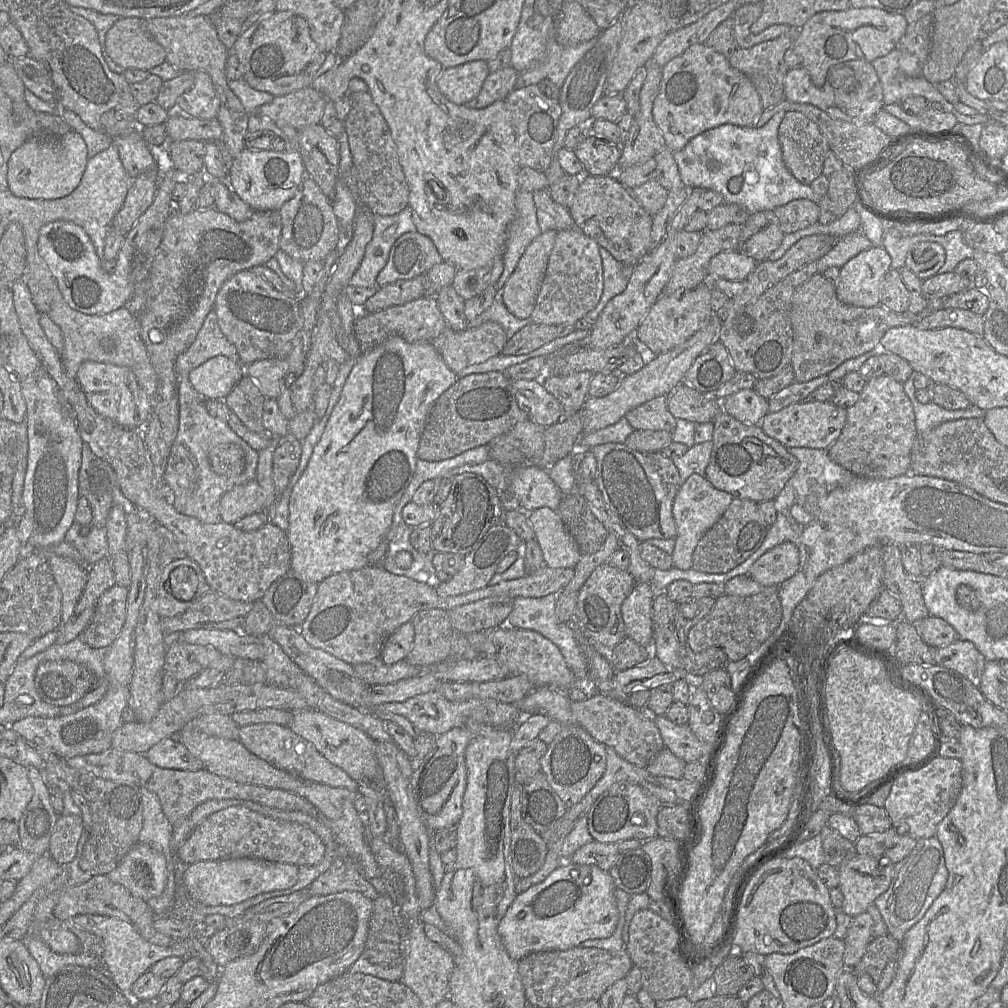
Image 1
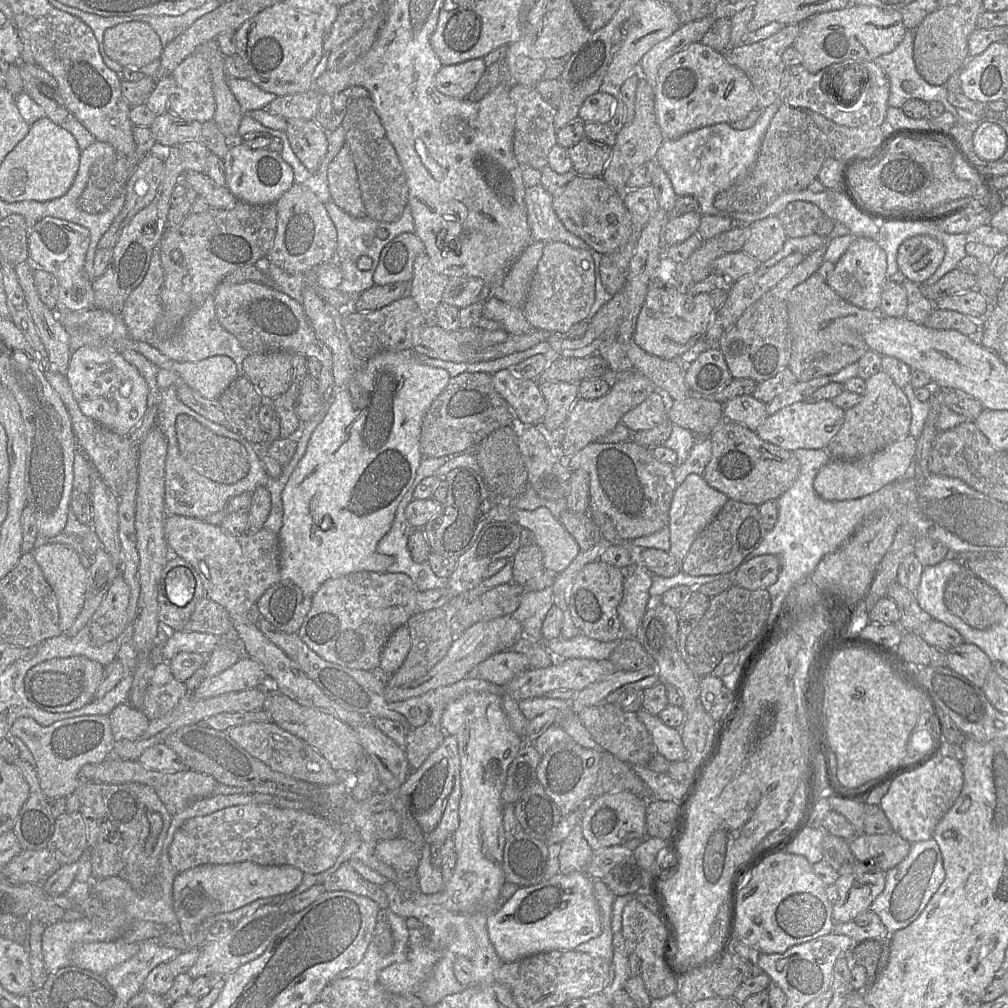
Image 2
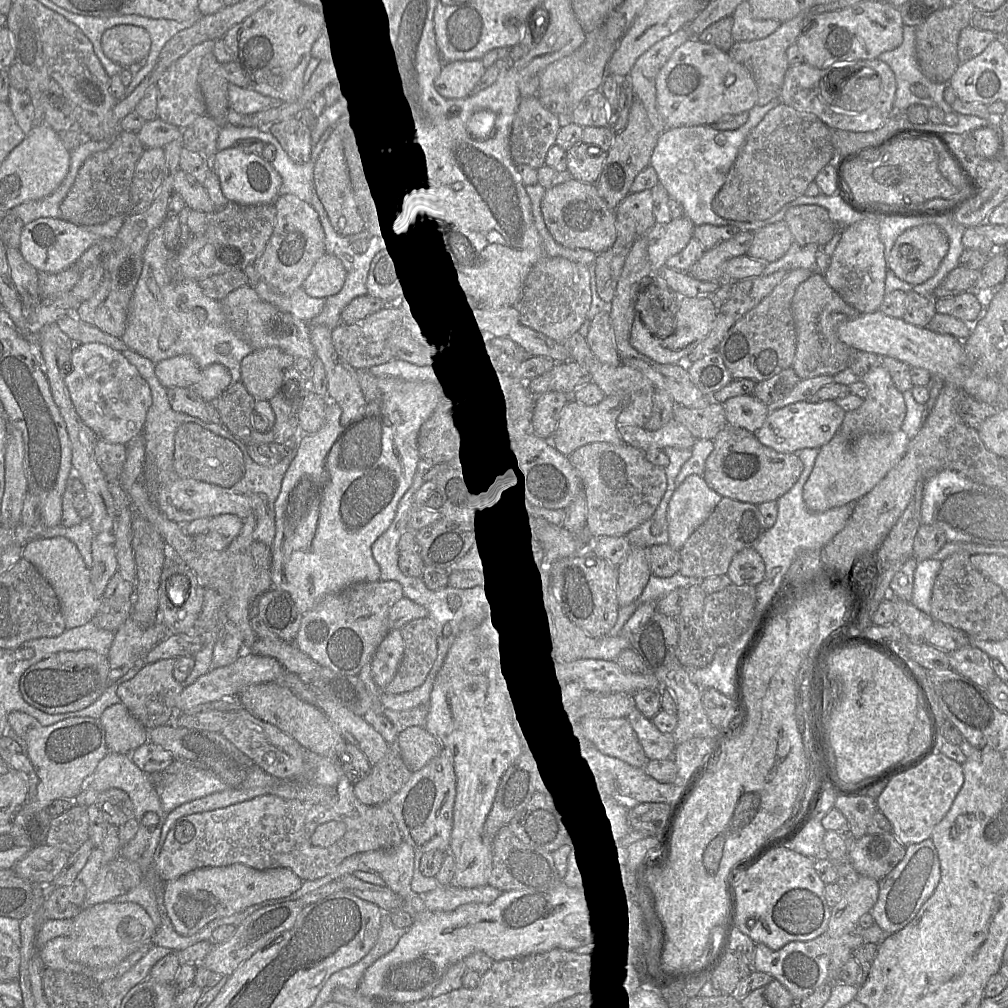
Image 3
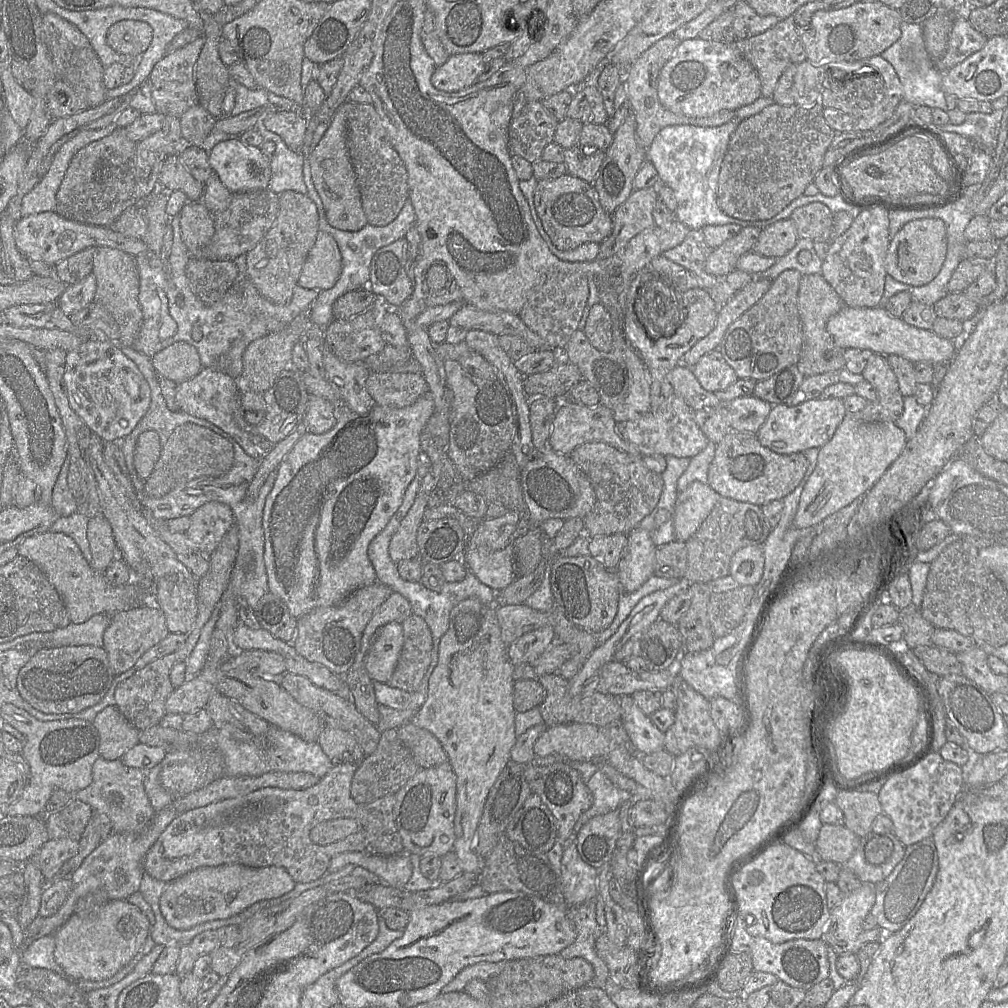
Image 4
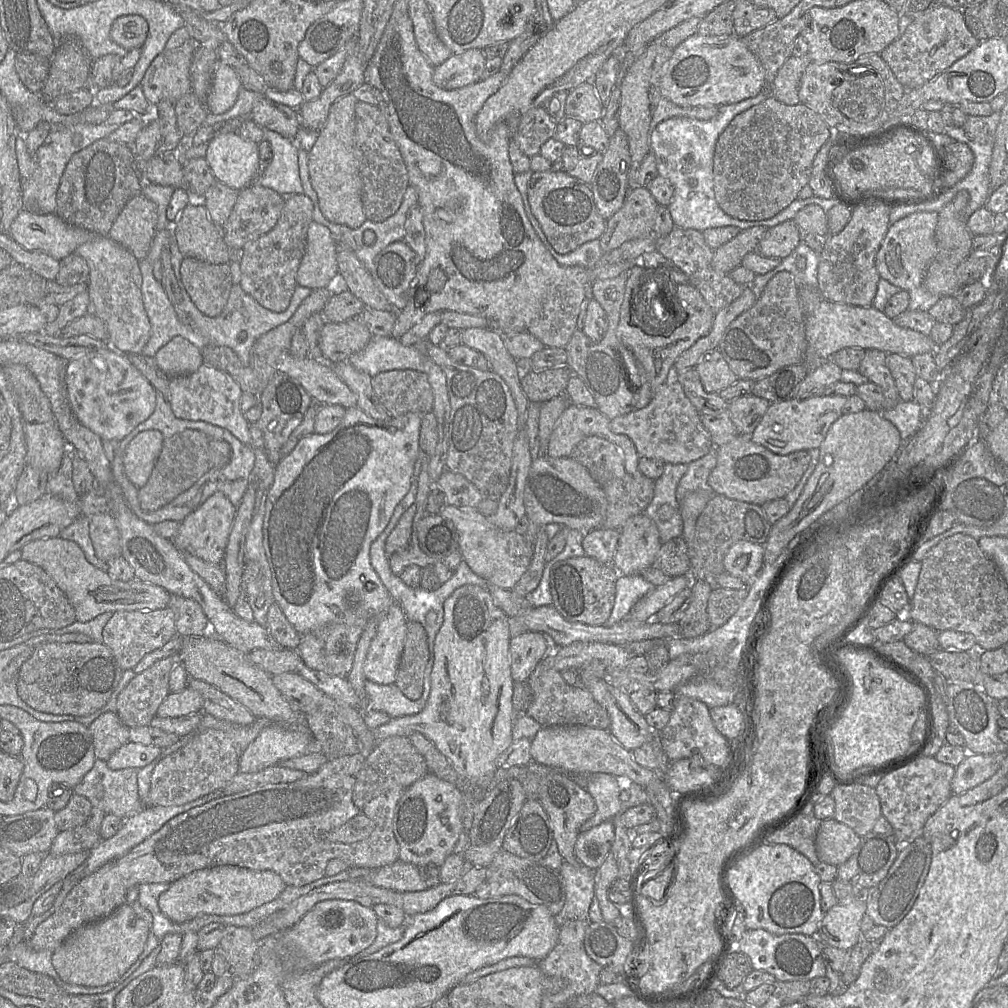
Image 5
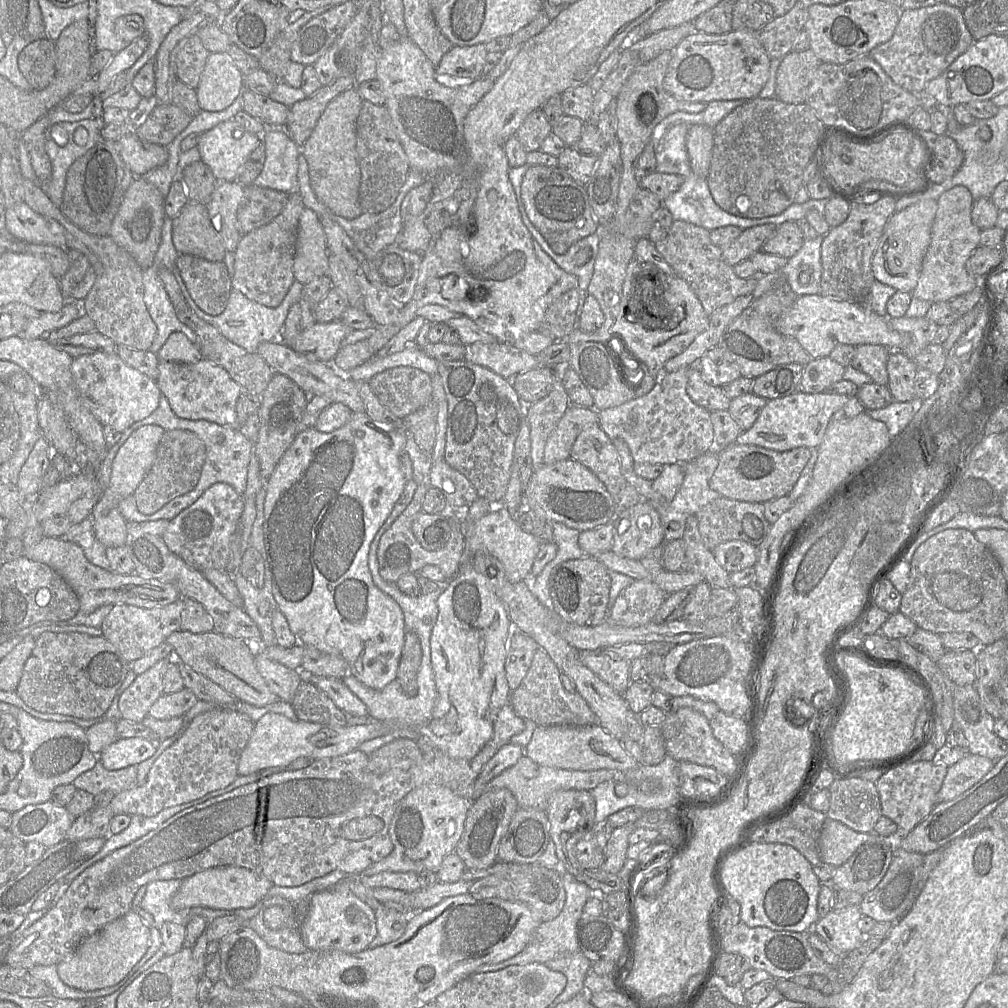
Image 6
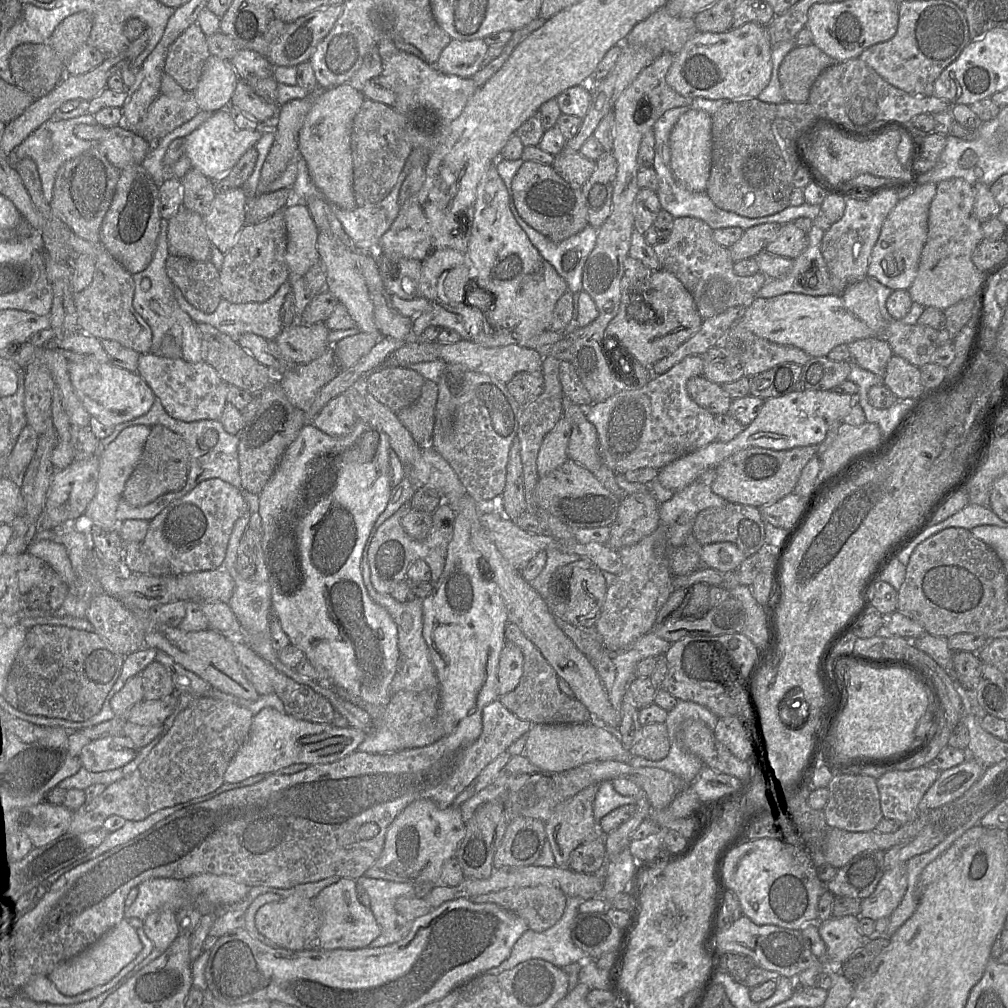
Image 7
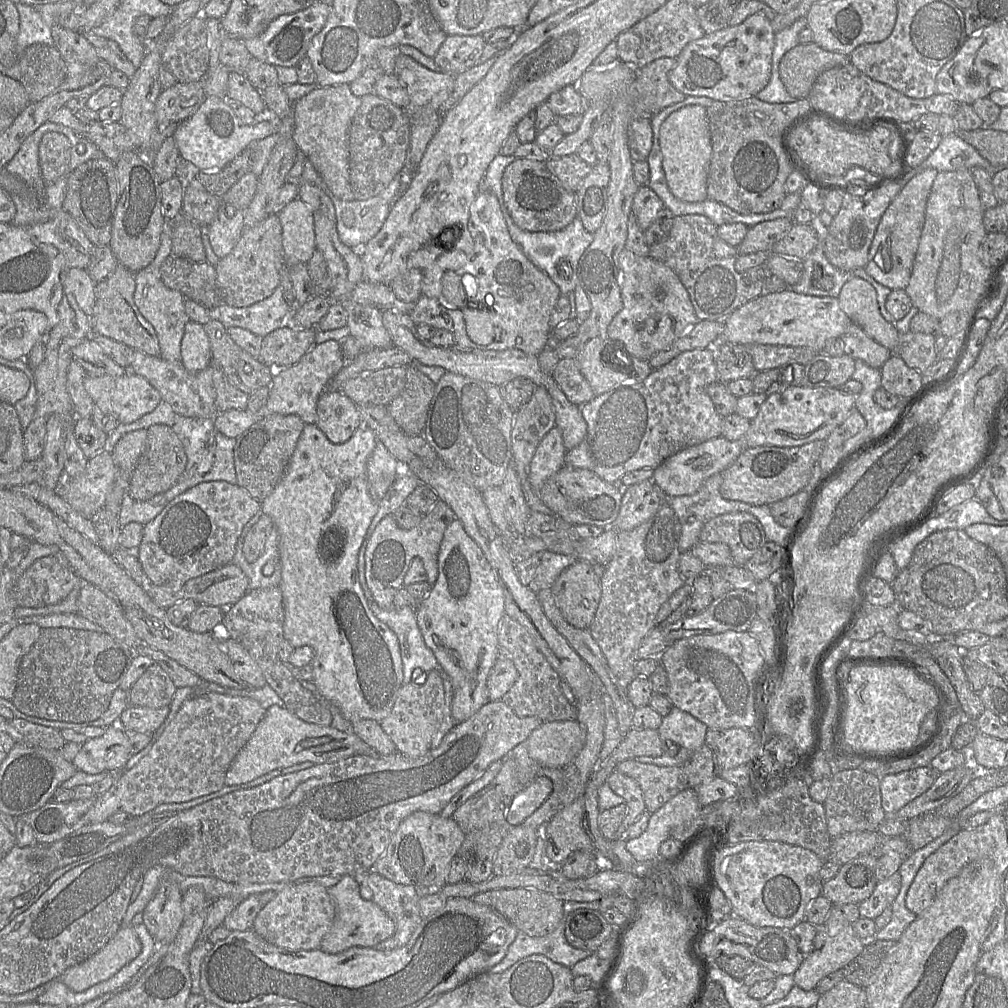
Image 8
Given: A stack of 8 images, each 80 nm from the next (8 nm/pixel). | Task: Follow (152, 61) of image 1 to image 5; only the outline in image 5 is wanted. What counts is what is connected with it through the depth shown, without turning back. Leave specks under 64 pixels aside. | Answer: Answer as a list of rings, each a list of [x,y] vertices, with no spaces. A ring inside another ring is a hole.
[[[140,15],[118,17],[110,29],[110,37],[127,51],[142,48],[148,36],[149,26]]]

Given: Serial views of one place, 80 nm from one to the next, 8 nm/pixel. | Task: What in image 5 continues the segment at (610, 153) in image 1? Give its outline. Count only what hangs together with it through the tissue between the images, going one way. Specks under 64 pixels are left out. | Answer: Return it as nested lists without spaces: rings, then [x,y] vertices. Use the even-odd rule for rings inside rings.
[[[566,146],[561,157],[562,171],[585,184],[590,184],[602,158],[601,153],[582,155],[580,146]]]

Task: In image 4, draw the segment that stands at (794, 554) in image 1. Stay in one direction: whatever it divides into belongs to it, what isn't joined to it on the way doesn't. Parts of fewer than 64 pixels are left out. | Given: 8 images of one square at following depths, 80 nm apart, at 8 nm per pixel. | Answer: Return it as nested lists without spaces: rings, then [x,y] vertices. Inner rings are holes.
[[[745,546],[736,551],[730,560],[729,575],[740,586],[755,586],[761,580],[764,570],[762,546]]]

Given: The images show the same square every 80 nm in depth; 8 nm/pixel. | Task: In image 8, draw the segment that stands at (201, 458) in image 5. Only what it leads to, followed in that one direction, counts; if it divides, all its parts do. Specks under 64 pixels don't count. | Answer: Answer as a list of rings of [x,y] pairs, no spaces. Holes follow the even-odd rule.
[[[154,424],[147,429],[147,437],[141,455],[134,468],[128,493],[139,501],[147,501],[171,489],[179,480],[187,464],[184,446],[171,429],[164,424]]]

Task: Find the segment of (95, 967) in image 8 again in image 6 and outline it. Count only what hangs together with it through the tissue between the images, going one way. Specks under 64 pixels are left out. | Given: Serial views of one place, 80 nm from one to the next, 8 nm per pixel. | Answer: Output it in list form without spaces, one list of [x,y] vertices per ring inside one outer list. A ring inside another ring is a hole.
[[[130,910],[82,941],[70,956],[56,965],[57,974],[64,984],[82,991],[116,985],[145,954],[149,932],[150,928],[144,925],[138,914]]]

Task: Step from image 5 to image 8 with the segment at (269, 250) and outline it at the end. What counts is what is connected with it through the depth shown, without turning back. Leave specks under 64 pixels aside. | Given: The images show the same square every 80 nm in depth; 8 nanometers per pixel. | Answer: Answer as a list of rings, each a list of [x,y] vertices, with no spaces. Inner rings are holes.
[[[268,215],[257,225],[243,230],[232,251],[215,266],[215,291],[219,302],[232,307],[246,307],[269,297],[280,283],[279,270],[284,267],[282,229],[277,215]]]

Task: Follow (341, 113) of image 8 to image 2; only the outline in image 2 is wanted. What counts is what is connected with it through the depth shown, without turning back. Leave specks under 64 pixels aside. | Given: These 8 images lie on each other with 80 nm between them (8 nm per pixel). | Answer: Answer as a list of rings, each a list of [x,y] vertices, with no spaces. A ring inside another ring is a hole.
[[[346,144],[329,163],[327,182],[331,201],[341,210],[354,218],[366,216],[355,164]]]

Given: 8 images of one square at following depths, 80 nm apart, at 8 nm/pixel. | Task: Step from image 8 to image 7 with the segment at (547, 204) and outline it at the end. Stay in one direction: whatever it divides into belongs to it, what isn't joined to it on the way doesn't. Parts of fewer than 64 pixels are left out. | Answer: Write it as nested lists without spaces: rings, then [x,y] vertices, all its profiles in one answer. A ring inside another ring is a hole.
[[[525,161],[512,180],[512,195],[523,220],[552,242],[559,243],[589,225],[581,187],[570,185],[551,165]]]

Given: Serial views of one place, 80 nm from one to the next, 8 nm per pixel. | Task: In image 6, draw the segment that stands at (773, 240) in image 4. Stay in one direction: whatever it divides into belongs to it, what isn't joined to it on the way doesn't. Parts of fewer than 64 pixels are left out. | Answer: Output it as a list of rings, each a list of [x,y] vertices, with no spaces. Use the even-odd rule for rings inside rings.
[[[786,221],[777,226],[774,235],[762,246],[762,251],[786,259],[794,256],[802,247],[804,237],[797,222]]]

